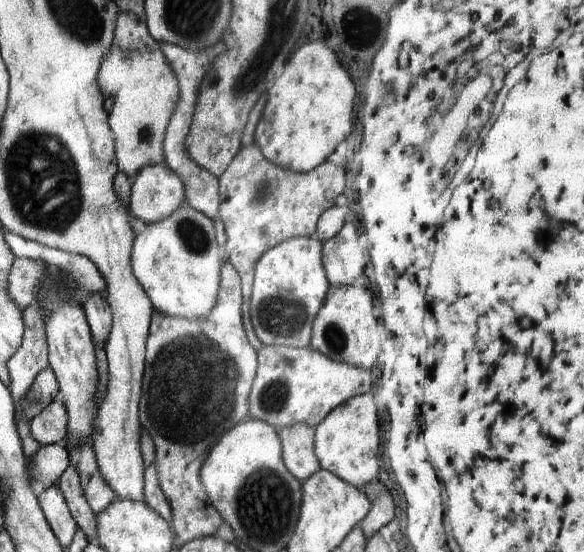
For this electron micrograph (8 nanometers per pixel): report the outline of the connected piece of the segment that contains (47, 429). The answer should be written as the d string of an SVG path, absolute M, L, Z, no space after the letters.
M54 399L31 419L30 432L42 446L64 443L68 437L68 413L64 402Z

